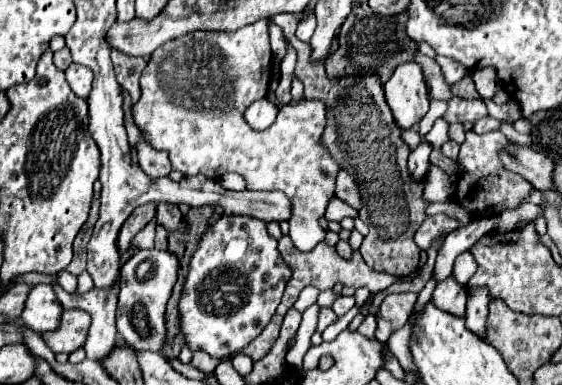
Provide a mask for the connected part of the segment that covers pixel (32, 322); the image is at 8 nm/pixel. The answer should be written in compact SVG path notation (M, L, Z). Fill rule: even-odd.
M37 284L29 292L21 318L23 318L25 326L43 334L43 332L57 330L57 326L61 322L61 314L63 314L63 306L57 300L53 288L47 284Z

